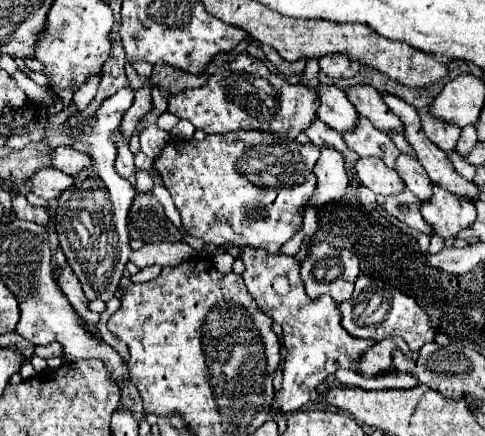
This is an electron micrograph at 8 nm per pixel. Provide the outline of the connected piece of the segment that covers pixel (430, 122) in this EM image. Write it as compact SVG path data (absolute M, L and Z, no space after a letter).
M422 111L420 117L422 117L422 129L424 129L426 137L436 147L440 147L442 151L454 151L462 129L460 127L454 127L450 123L442 123L442 121L434 119L434 117L428 117L428 111Z

